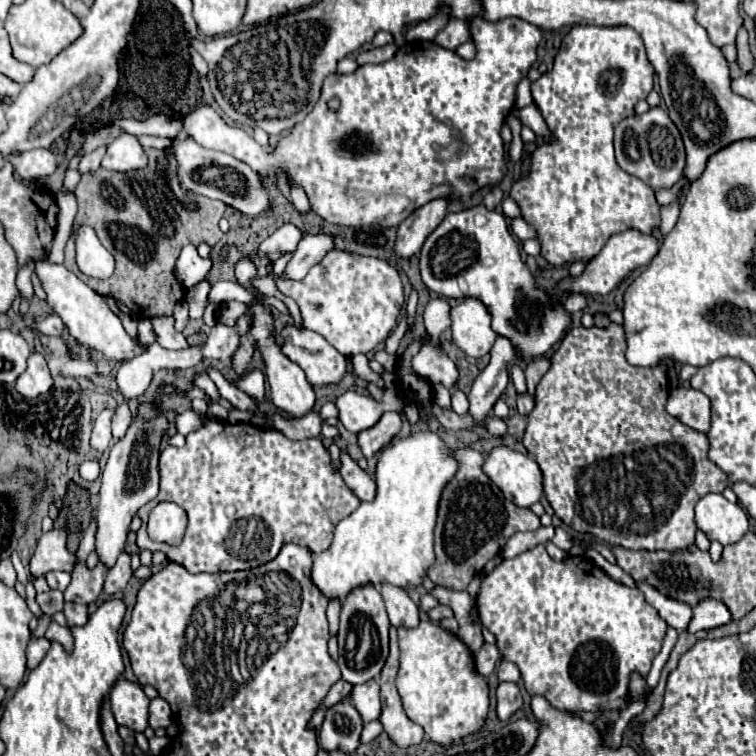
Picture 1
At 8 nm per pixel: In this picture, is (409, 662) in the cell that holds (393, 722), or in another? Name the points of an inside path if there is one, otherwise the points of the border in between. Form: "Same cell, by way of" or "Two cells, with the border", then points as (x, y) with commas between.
Two cells, with the border (397, 628), (400, 668), (395, 684), (406, 715), (424, 729), (426, 737)

